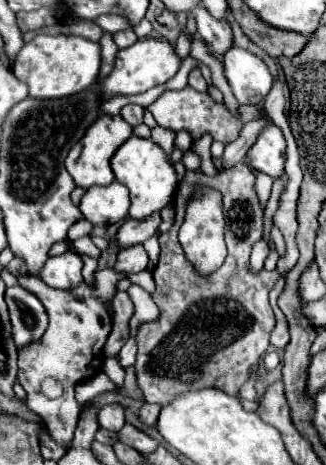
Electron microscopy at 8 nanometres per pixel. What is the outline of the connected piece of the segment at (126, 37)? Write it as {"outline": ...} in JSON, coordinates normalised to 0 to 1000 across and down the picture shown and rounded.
{"outline":[[[377,65],[347,73],[347,86],[353,95],[365,95],[365,103],[390,103],[420,86],[420,77],[408,65]]]}

